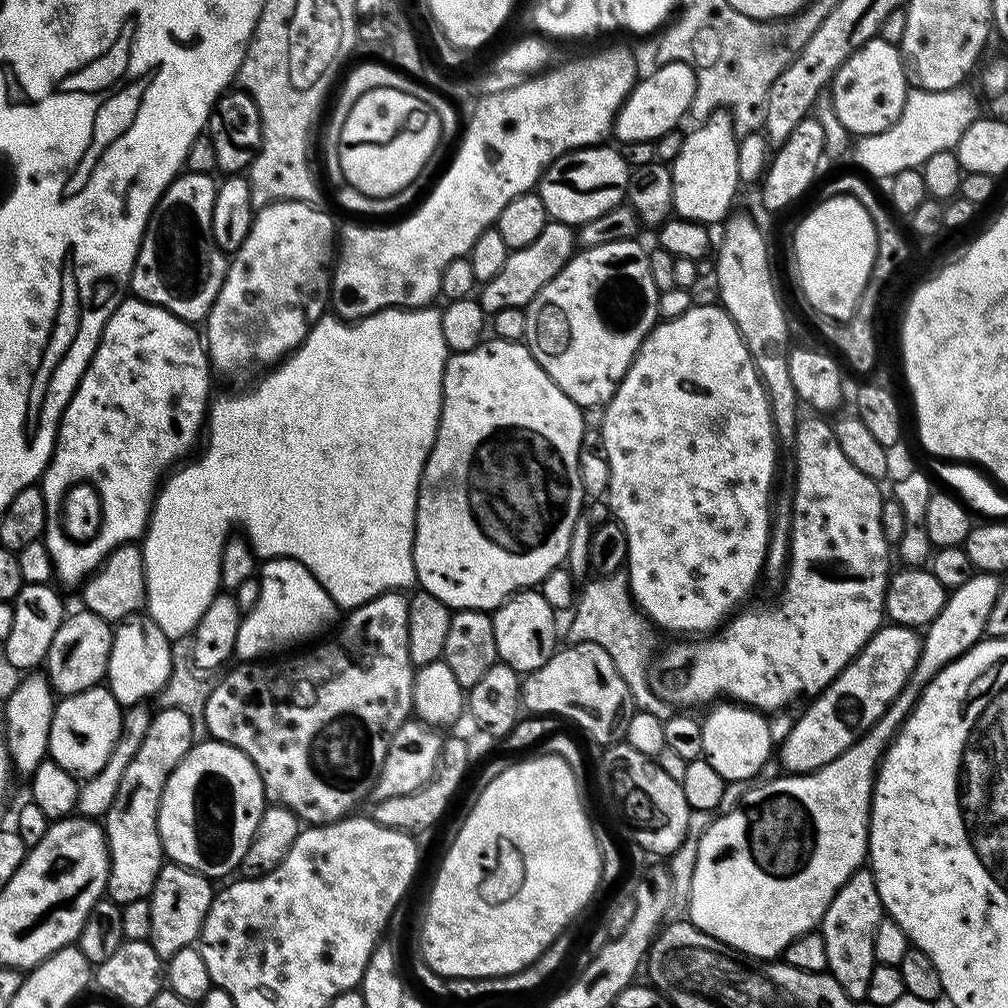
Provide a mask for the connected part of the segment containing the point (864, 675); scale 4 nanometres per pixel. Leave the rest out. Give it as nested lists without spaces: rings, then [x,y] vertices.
[[[883,625],[835,680],[809,703],[813,704],[797,718],[788,737],[781,744],[779,741],[778,760],[780,756],[780,764],[784,767],[781,769],[788,774],[817,772],[869,732],[911,681],[920,657],[921,643],[919,633],[913,628]]]

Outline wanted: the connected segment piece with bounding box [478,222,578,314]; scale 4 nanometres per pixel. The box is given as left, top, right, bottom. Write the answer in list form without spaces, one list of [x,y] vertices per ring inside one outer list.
[[[550,222],[530,242],[530,246],[509,251],[506,262],[502,262],[502,270],[494,274],[479,289],[478,299],[482,310],[486,314],[494,314],[498,310],[510,310],[511,308],[527,308],[528,304],[556,275],[571,262],[574,253],[577,251],[576,234],[571,224]]]

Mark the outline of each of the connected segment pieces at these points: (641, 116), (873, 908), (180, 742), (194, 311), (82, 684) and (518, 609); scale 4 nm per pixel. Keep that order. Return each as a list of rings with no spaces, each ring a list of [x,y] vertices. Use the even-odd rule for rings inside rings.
[[[686,63],[661,64],[648,77],[641,79],[632,87],[632,93],[624,100],[620,107],[620,113],[616,115],[614,125],[614,136],[625,140],[628,144],[640,144],[643,140],[655,142],[660,136],[675,129],[680,123],[679,120],[689,115],[691,100],[695,97],[696,90],[696,68]]]
[[[861,866],[849,880],[834,894],[818,931],[826,942],[826,962],[828,972],[846,994],[855,1000],[864,1000],[870,990],[870,980],[877,966],[874,954],[874,934],[885,915],[884,905],[880,903],[876,879],[867,867]]]
[[[159,709],[152,717],[150,730],[146,730],[146,738],[138,754],[134,754],[130,766],[126,766],[126,774],[122,774],[118,794],[114,794],[114,802],[102,820],[104,836],[108,840],[106,896],[116,905],[123,906],[151,897],[160,867],[166,863],[158,830],[160,799],[170,774],[180,765],[182,758],[186,758],[192,745],[191,718],[181,709]]]
[[[185,171],[168,185],[152,211],[152,217],[148,219],[148,226],[144,230],[144,237],[140,239],[140,249],[132,268],[130,292],[135,299],[156,304],[189,322],[207,321],[208,311],[218,298],[218,290],[222,290],[230,263],[229,257],[214,242],[212,233],[214,198],[218,187],[217,181],[212,179],[209,174]]]
[[[87,610],[79,611],[73,616],[72,613],[65,615],[58,626],[58,634],[54,634],[54,642],[50,642],[48,651],[48,683],[51,684],[53,693],[60,698],[82,694],[82,690],[95,688],[108,674],[113,625],[98,614]]]
[[[525,590],[508,597],[499,608],[491,613],[494,626],[494,646],[499,663],[509,664],[514,671],[527,674],[537,672],[558,650],[556,644],[555,608],[542,598],[539,590]]]

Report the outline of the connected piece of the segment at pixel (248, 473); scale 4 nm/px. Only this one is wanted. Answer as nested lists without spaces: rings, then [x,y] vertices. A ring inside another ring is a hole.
[[[432,306],[386,308],[383,312],[375,312],[372,316],[365,316],[363,320],[355,322],[345,322],[332,314],[325,315],[308,331],[308,337],[300,343],[300,347],[275,365],[267,373],[269,376],[265,380],[257,382],[256,388],[242,393],[241,396],[220,396],[211,401],[206,417],[208,445],[205,446],[204,453],[193,464],[185,463],[180,466],[185,468],[177,467],[161,483],[156,493],[156,503],[152,506],[152,519],[149,520],[142,537],[146,612],[156,623],[158,630],[162,630],[162,634],[166,634],[169,640],[180,642],[195,632],[196,623],[200,621],[202,614],[206,614],[206,606],[210,606],[213,596],[217,595],[221,587],[220,555],[224,549],[220,540],[226,543],[233,531],[232,524],[241,524],[244,527],[243,535],[252,545],[257,557],[296,560],[306,566],[310,574],[314,574],[316,581],[324,587],[326,594],[330,594],[333,602],[344,610],[370,602],[383,592],[403,589],[404,580],[400,576],[415,577],[412,543],[416,529],[418,490],[428,455],[438,434],[440,407],[444,401],[444,366],[450,355],[442,338],[440,312],[434,309]]]

